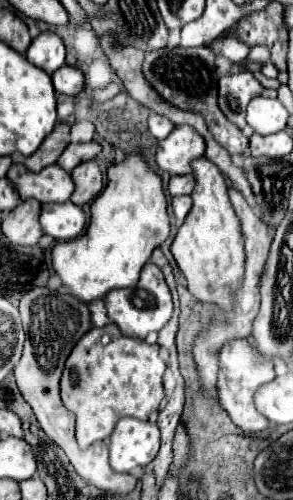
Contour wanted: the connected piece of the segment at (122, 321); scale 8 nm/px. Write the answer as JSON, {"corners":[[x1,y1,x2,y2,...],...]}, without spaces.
{"corners":[[147,262,147,266,141,270,141,278,135,286,109,290,109,294,105,294,105,298,103,298,103,302,107,306,107,316,111,318,111,322,115,322,119,326,119,330,129,338,145,338,151,330,161,330,165,326,165,322,169,322,171,312,173,312,169,286,163,278,163,272,153,262]]}

